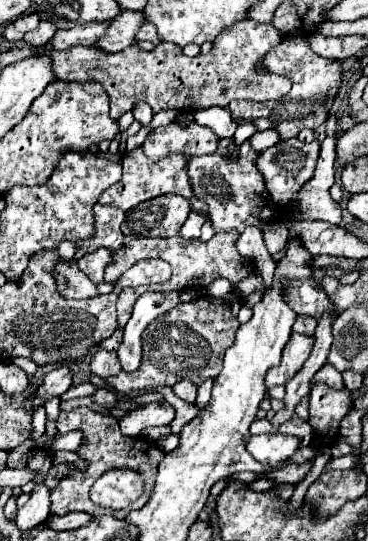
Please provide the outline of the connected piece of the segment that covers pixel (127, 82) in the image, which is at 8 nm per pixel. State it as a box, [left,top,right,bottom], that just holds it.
[46,20,292,120]

